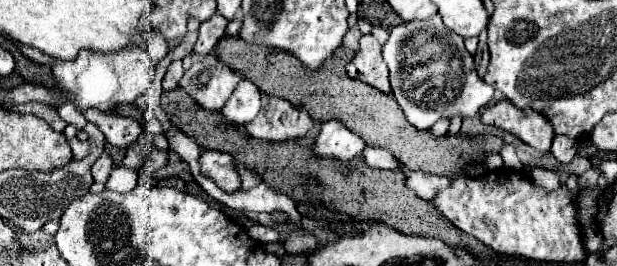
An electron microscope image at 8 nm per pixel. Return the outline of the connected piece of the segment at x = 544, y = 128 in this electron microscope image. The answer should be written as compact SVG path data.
M502 100L490 108L486 108L480 116L482 124L496 126L500 130L510 132L512 136L520 138L524 144L536 148L538 152L548 152L554 132L550 128L550 122L534 112L532 108L518 110L508 100Z

